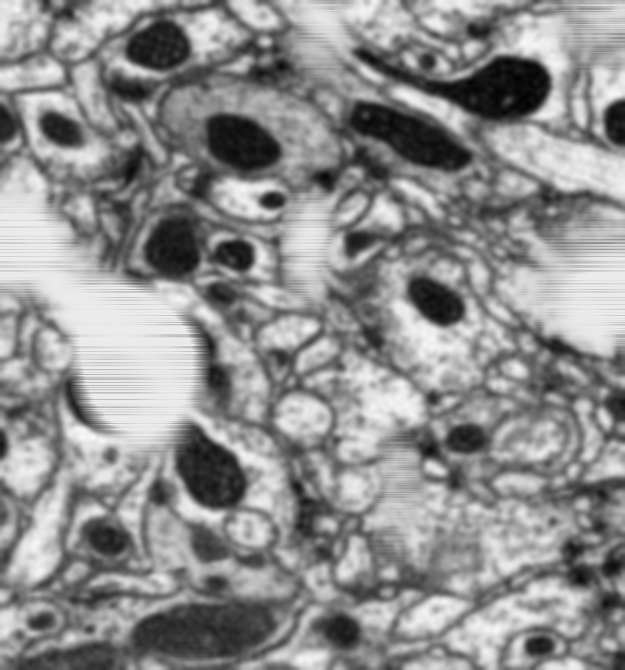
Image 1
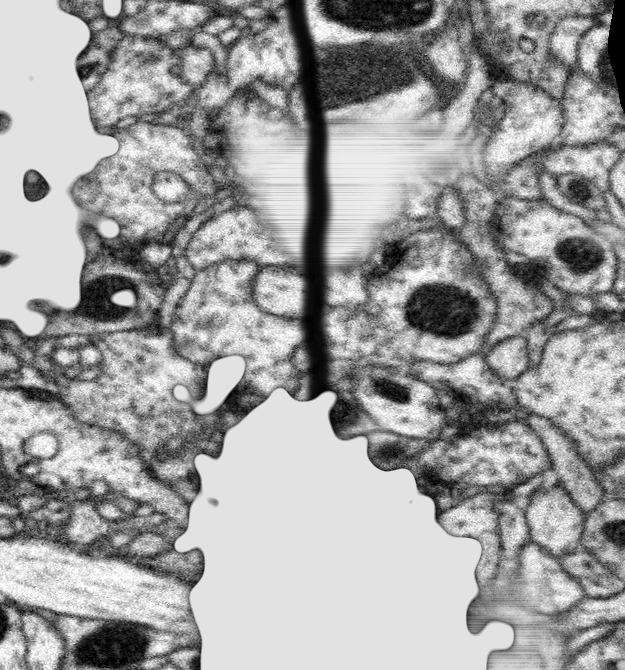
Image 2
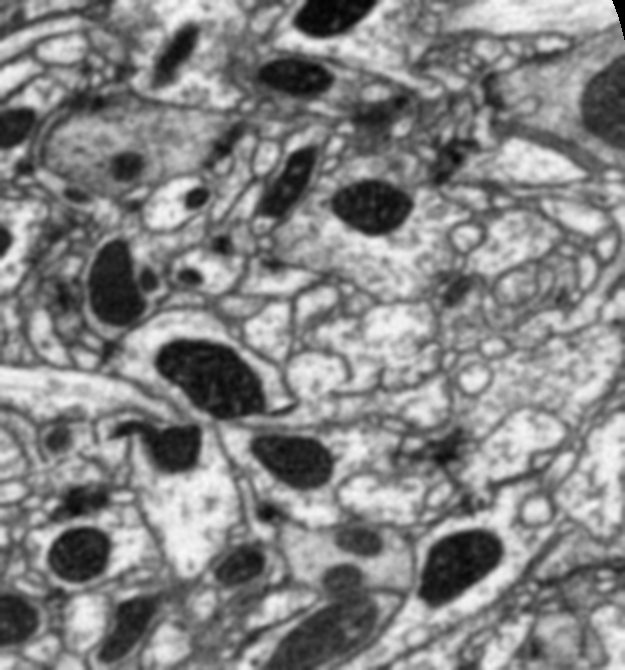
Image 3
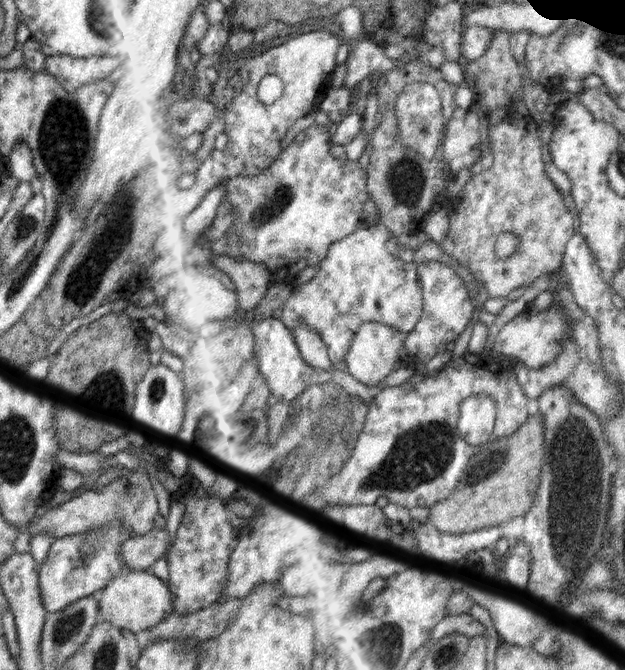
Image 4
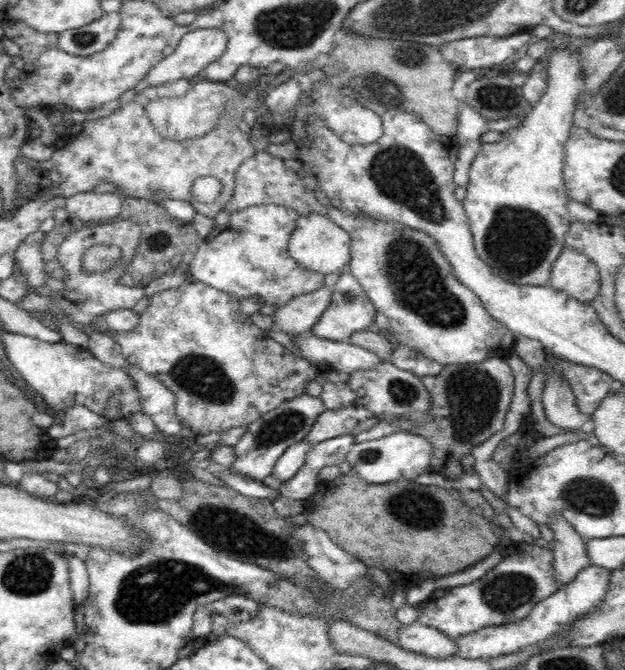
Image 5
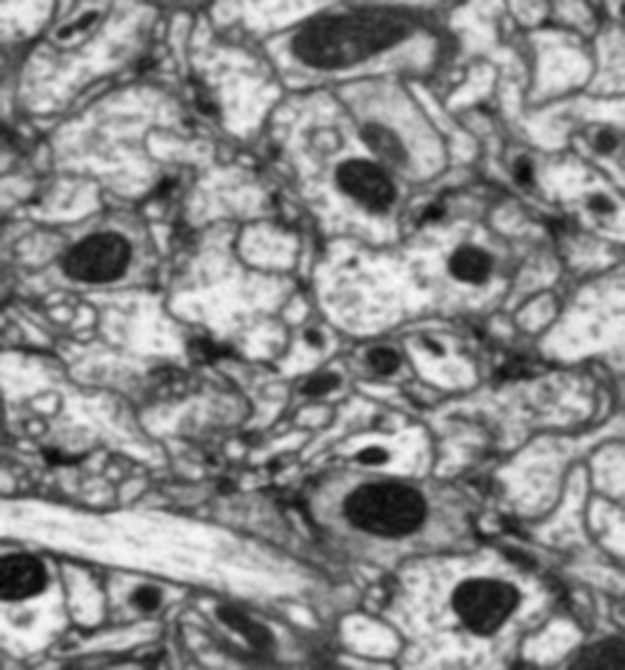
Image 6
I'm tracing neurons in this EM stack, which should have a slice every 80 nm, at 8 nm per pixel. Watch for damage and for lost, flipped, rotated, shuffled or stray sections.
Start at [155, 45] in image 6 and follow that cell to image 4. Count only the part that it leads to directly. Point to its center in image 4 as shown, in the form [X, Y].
[580, 144]

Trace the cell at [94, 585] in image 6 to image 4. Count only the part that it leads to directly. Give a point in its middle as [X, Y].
[73, 71]

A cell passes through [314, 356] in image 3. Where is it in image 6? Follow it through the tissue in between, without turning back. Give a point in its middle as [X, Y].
[264, 246]

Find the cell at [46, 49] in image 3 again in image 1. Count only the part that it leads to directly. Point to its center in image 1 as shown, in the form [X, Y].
[260, 16]

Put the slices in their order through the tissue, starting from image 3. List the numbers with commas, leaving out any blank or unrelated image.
3, 5, 1, 4, 2, 6

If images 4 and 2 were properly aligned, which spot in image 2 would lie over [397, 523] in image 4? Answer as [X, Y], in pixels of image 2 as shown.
[392, 248]

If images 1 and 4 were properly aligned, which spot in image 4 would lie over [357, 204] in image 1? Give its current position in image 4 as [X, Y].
[172, 297]

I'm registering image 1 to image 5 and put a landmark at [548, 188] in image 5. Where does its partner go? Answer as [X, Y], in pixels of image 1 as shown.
[68, 443]

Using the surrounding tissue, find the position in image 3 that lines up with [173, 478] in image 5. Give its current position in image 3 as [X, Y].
[366, 107]

